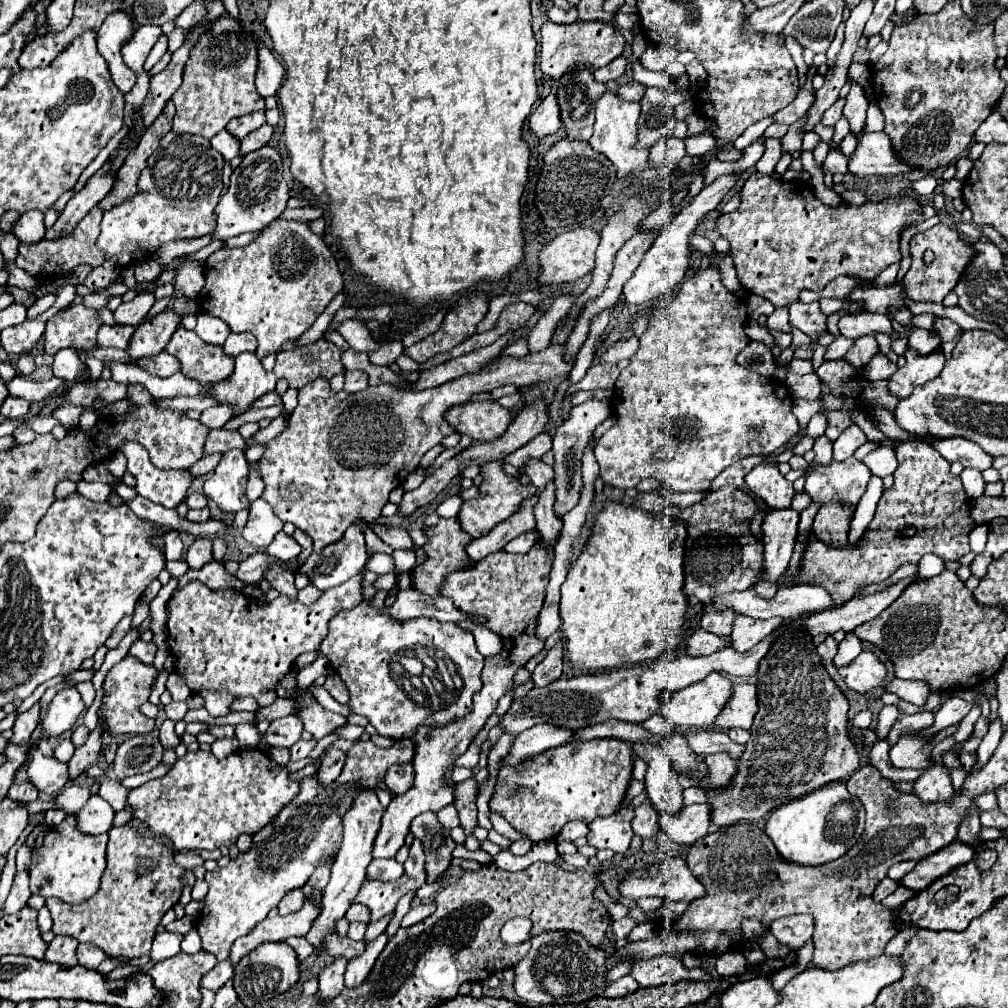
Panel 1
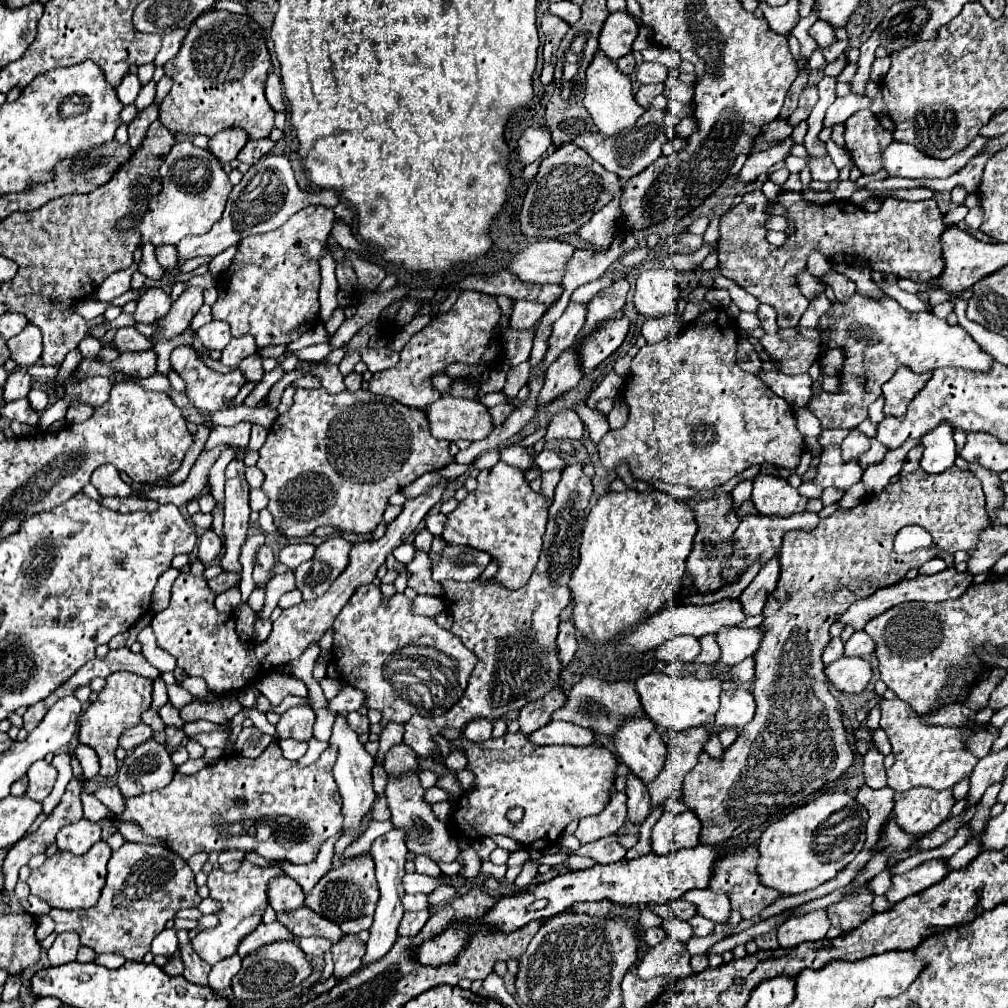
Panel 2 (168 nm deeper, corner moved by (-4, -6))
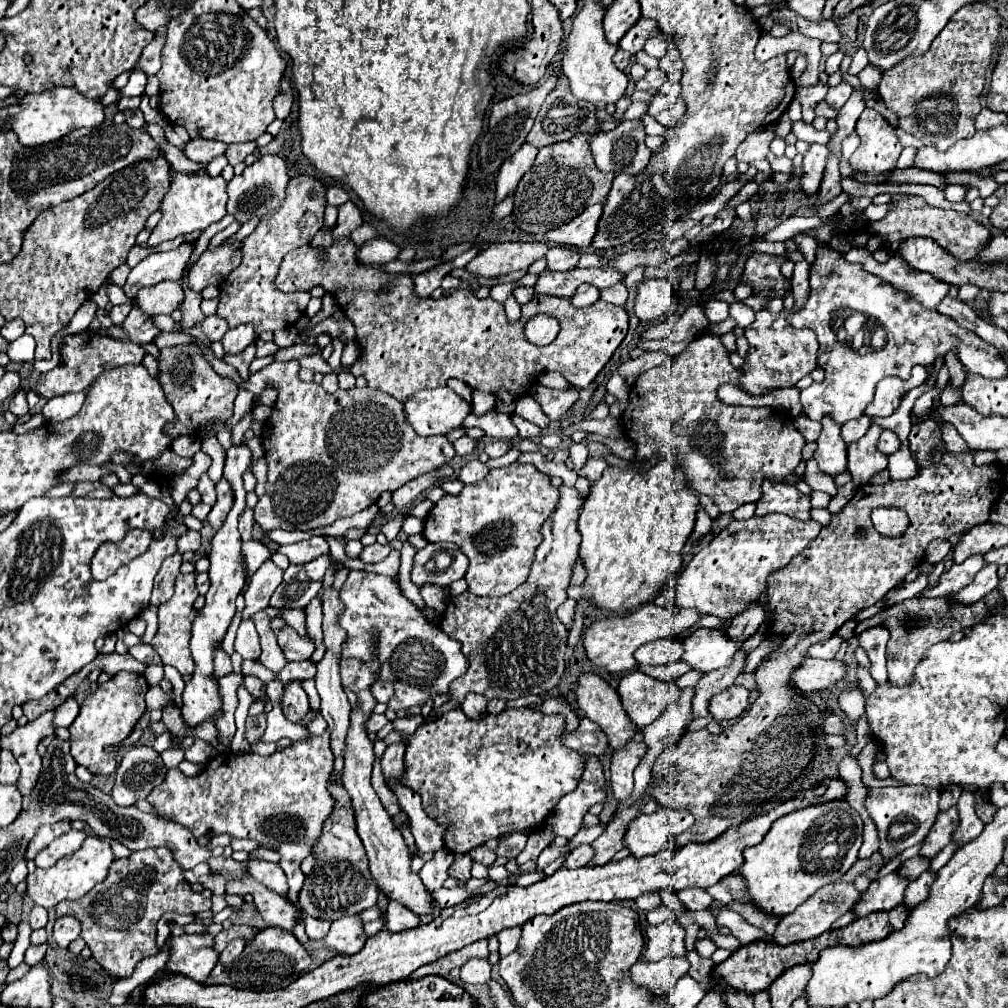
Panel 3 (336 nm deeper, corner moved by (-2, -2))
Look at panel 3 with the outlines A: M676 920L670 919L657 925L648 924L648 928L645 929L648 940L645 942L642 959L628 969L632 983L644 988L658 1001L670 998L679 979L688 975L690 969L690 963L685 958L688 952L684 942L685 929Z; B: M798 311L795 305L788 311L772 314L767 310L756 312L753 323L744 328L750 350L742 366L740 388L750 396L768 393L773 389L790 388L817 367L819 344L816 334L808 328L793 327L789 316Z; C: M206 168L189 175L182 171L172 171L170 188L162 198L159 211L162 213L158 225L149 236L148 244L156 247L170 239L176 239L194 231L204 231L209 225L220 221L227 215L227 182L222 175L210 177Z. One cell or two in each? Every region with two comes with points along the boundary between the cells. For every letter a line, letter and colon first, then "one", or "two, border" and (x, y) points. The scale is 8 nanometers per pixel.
A: two, border (684, 957), (669, 955), (651, 962), (642, 959)
B: one
C: one

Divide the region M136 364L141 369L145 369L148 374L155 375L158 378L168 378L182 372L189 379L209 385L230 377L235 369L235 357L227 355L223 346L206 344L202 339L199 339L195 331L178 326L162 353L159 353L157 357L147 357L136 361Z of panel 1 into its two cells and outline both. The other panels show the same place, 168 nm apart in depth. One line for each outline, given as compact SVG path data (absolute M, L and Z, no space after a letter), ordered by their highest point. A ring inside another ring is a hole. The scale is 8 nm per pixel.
M178 326L165 350L177 357L185 377L204 385L230 377L235 369L235 357L227 355L223 346L206 344L196 332Z
M166 350L159 353L157 357L147 357L136 361L141 369L145 369L150 375L155 375L158 378L168 378L172 375L181 372L181 364L177 357L170 355Z

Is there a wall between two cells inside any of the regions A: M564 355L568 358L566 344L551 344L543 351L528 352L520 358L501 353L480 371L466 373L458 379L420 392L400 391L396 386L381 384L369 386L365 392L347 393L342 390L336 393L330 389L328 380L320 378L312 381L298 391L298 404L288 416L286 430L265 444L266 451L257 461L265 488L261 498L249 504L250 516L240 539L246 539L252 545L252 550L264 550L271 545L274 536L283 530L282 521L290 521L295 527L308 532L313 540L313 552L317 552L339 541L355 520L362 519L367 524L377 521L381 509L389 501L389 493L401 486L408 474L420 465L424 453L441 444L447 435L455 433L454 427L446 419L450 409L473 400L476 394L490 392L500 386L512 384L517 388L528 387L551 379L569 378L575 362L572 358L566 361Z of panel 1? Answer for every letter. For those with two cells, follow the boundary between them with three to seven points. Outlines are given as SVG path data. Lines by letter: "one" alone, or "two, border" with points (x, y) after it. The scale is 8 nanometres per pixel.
A: two, border (260, 498), (272, 509), (282, 520)

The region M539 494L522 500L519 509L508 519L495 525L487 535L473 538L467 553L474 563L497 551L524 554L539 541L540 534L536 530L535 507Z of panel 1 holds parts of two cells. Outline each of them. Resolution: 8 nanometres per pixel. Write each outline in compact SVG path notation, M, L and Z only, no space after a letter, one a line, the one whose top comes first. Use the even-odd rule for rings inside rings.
M534 494L522 500L519 509L508 519L495 525L487 535L473 538L467 553L474 563L490 556L492 553L502 551L504 546L527 531L536 530L535 507L539 501L539 494Z
M537 530L527 531L527 533L523 533L523 535L520 535L519 537L516 537L516 539L510 541L510 543L507 543L503 550L513 554L528 553L530 548L533 548L534 544L539 541L539 538L540 534Z

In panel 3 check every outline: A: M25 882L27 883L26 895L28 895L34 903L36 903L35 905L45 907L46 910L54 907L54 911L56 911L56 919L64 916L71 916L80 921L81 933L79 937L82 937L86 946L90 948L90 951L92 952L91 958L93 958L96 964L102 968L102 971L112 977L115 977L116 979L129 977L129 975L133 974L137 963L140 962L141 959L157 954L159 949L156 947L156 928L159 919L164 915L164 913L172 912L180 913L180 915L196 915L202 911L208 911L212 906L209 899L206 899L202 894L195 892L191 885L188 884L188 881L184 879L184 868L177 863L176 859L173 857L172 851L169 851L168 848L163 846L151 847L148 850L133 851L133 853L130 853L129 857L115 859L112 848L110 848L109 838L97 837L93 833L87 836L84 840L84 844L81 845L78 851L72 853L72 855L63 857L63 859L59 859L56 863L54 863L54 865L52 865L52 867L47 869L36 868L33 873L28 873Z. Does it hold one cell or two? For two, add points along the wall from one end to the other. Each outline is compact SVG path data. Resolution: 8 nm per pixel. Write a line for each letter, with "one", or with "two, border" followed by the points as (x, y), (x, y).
A: two, border (115, 859), (110, 864), (107, 874), (82, 896), (61, 900), (54, 907)

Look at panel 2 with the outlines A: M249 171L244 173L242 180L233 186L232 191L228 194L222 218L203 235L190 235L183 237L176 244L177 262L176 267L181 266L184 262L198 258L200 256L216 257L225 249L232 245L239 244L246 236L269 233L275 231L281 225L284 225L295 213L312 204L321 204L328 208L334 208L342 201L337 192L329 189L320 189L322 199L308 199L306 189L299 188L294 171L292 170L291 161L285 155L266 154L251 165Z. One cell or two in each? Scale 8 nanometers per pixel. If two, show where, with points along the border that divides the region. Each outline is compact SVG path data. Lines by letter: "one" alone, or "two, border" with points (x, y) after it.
A: one

